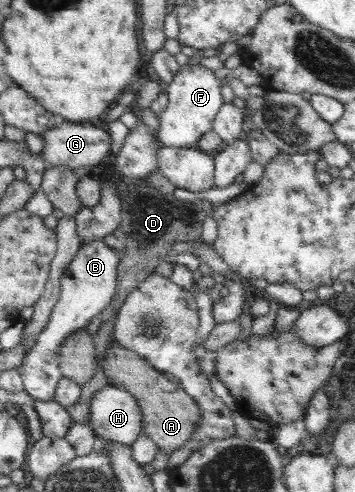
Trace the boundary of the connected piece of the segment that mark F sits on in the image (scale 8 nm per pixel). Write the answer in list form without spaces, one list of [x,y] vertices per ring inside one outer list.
[[[185,64],[170,84],[165,86],[170,102],[167,109],[157,118],[159,130],[155,135],[160,139],[162,147],[198,148],[198,141],[214,129],[215,118],[222,109],[225,99],[221,95],[223,80],[217,79],[213,71],[203,65]]]

